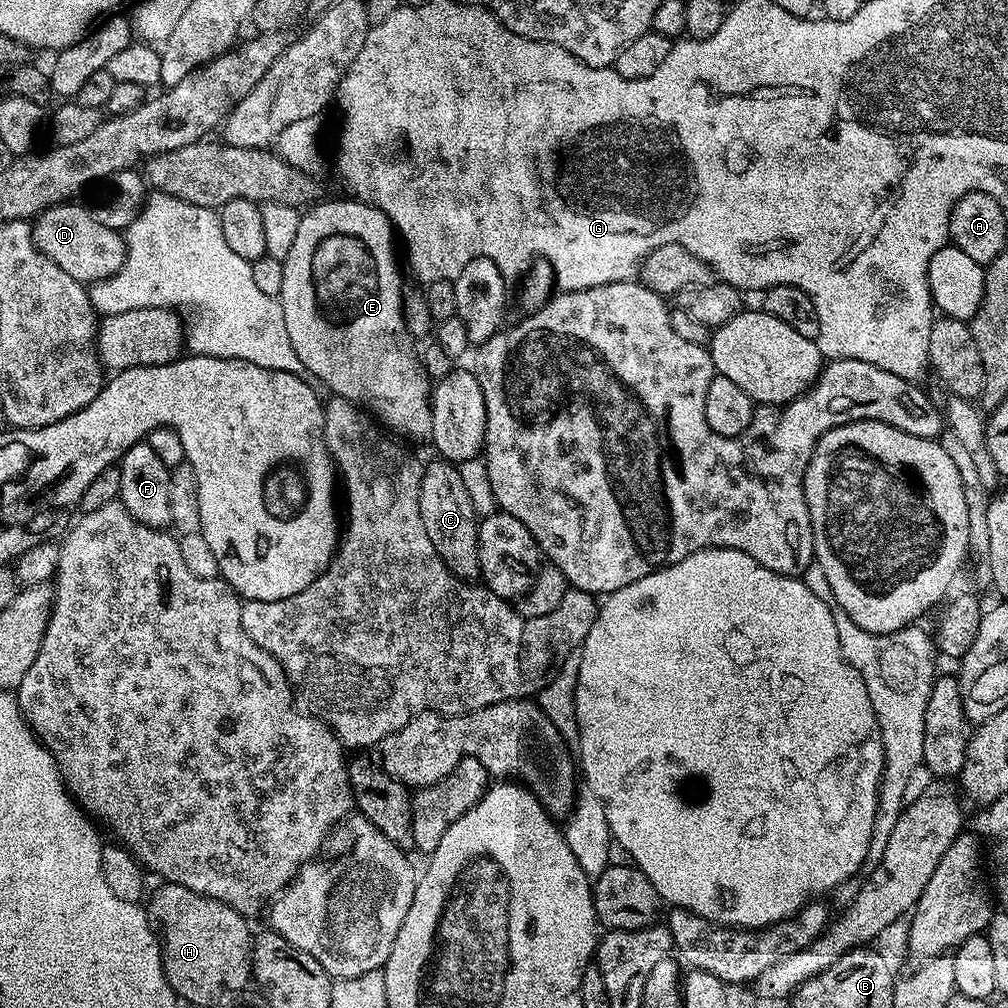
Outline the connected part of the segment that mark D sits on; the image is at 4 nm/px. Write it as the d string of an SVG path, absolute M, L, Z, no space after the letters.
M80 202L57 204L41 212L34 221L32 239L54 266L62 266L70 278L85 286L110 278L124 264L123 235L110 226L102 226L102 222L95 220L91 211L85 205L83 208Z

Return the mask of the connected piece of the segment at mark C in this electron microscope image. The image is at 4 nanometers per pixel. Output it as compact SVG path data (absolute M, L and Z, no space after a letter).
M436 458L433 464L424 464L424 477L420 483L420 513L422 526L426 526L426 534L430 534L430 542L434 542L434 550L438 550L445 566L463 581L475 581L480 576L478 513L455 463Z

